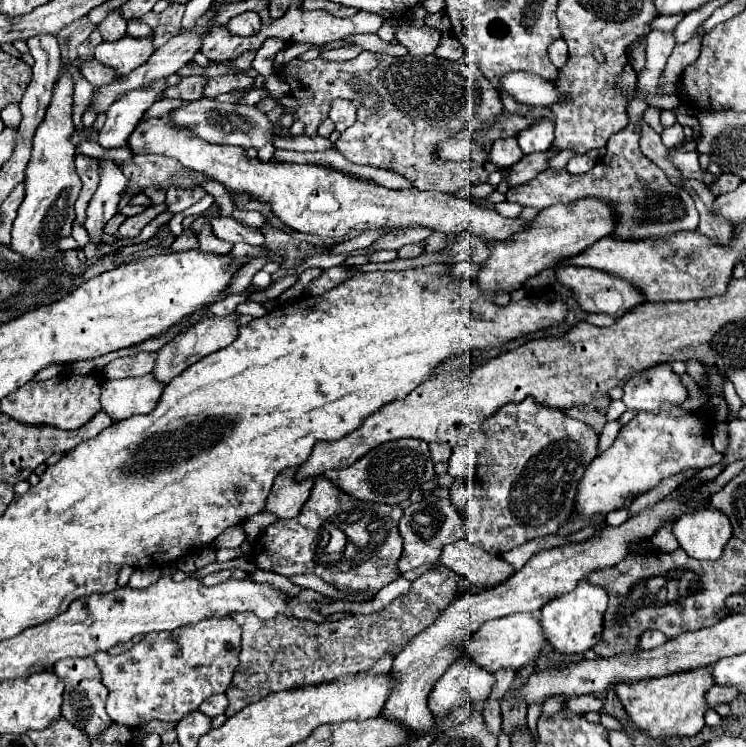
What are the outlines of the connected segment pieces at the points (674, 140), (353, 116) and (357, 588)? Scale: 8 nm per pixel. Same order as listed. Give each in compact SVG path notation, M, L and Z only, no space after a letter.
M679 124L679 126L665 128L663 134L661 134L661 138L663 138L663 144L667 146L667 148L673 148L678 142L684 140L683 126Z
M333 100L331 102L331 110L329 110L329 118L335 122L339 132L345 132L349 126L355 124L357 120L357 108L351 100Z
M317 476L311 496L307 504L301 508L299 516L275 522L257 538L261 556L255 556L255 564L261 570L283 574L287 578L293 574L317 574L319 578L333 584L345 594L353 594L353 592L377 594L383 586L399 578L397 560L403 552L403 538L399 534L401 516L403 510L399 506L355 500L349 494L345 494L341 488L337 488L331 480Z

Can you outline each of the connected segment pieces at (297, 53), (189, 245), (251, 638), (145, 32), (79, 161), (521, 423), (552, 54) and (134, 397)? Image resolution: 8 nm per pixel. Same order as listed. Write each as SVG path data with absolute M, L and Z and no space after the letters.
M303 43L287 44L275 56L274 64L285 64L294 58L301 57L308 50L308 45Z
M185 228L181 236L175 238L175 242L171 244L171 250L173 252L181 252L181 250L193 250L193 248L199 248L199 242L197 242L197 236L191 228Z
M441 566L437 570L429 570L429 572L421 574L417 580L411 582L411 588L405 596L393 600L389 606L385 606L383 610L379 610L375 614L349 616L349 618L329 620L329 622L321 622L321 624L311 622L311 620L299 620L295 616L291 616L291 618L277 616L275 620L265 620L265 622L259 620L257 616L251 616L251 612L245 612L243 616L235 616L235 622L241 624L241 628L243 628L243 640L241 640L239 666L225 692L225 696L229 700L225 716L231 718L239 710L243 710L247 704L259 702L273 690L291 690L291 688L299 688L305 684L327 682L327 680L337 678L347 672L369 670L369 668L373 668L373 664L389 652L397 655L415 634L419 634L423 628L427 628L439 616L439 612L445 610L457 598L457 592L459 592L457 582L459 582L459 574Z
M127 20L127 34L129 36L135 36L135 38L145 38L145 36L149 36L153 30L145 24L145 22L141 22L141 20Z
M77 154L75 166L77 166L77 174L79 174L81 182L83 182L81 196L75 202L75 212L77 212L77 222L83 224L87 204L89 204L91 196L95 194L95 188L97 188L97 182L99 182L99 174L97 174L99 172L99 166L95 164L95 158L91 160L89 156L83 156L83 154Z
M525 398L523 402L511 402L499 408L493 416L481 422L479 432L483 434L475 462L475 486L479 488L479 496L477 500L469 500L461 506L461 512L467 518L465 538L489 554L503 554L531 542L533 538L555 534L573 516L577 486L585 468L599 454L599 436L595 430L585 424L583 430L577 430L563 412L557 414L555 408L541 406L535 404L535 400Z
M559 39L549 47L549 59L558 69L562 68L568 59L568 47L563 39Z
M151 374L139 378L105 380L101 384L101 406L113 422L135 414L147 414L155 408L165 384L159 384Z

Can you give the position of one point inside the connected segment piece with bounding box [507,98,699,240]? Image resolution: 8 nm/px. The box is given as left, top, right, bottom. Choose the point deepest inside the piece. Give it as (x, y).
(648, 205)

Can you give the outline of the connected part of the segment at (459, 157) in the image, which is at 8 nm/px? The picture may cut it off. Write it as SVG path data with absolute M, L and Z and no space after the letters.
M457 132L453 138L445 140L439 144L439 156L443 160L455 160L463 162L469 156L469 142L467 142L467 132Z

